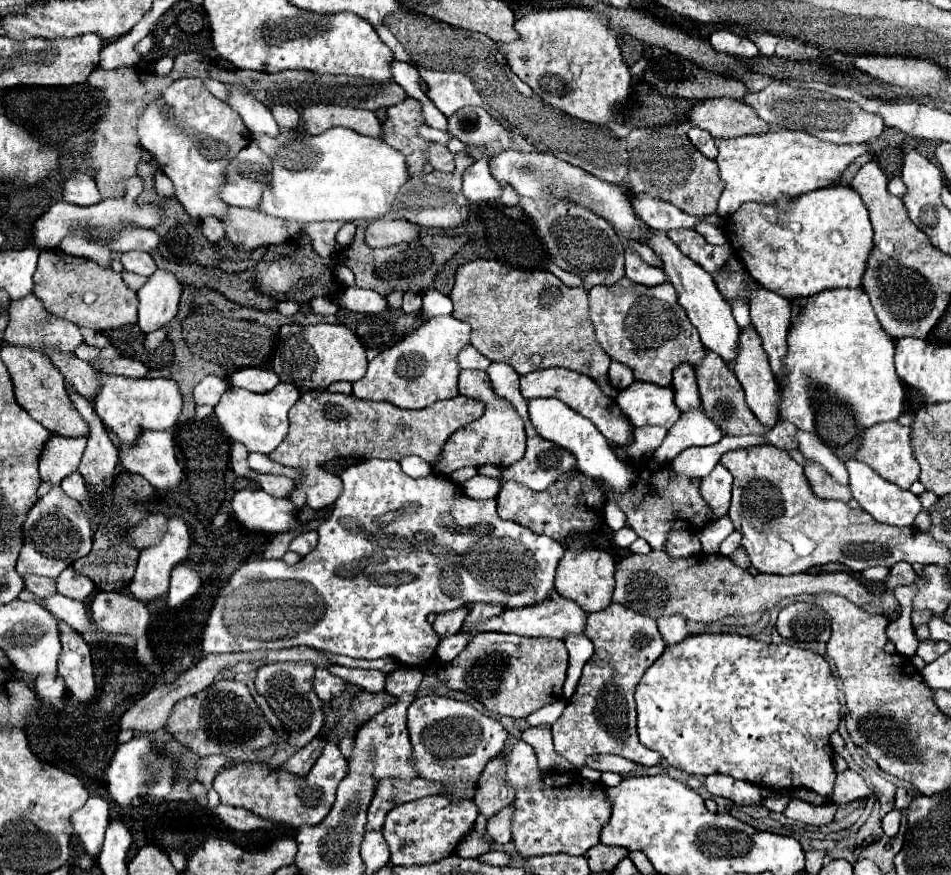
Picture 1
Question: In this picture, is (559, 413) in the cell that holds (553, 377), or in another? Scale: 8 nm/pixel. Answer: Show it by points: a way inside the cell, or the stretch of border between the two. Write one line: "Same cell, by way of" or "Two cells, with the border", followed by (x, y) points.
Two cells, with the border (529, 401), (534, 398), (545, 397), (561, 400), (568, 408), (590, 420), (598, 429), (598, 432), (601, 432), (602, 436), (611, 445)

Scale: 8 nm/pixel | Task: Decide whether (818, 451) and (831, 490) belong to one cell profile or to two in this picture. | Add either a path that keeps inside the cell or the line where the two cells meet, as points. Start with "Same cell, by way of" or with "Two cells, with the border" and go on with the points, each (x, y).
Two cells, with the border (807, 459), (817, 462), (828, 474), (830, 474), (830, 476), (832, 476), (832, 478), (834, 478), (834, 480), (837, 480), (840, 484), (849, 485)

